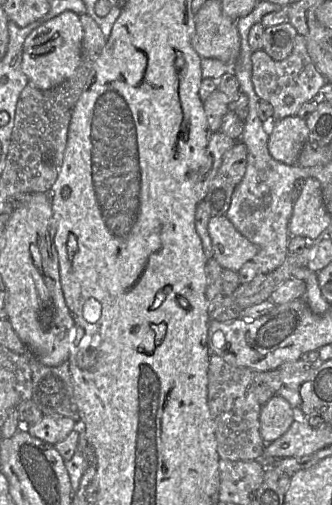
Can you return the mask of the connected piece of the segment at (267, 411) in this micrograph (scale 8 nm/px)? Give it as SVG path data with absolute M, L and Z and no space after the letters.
M275 395L261 408L260 433L265 443L280 438L294 422L294 409L289 402Z

